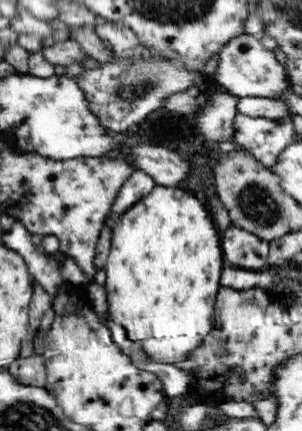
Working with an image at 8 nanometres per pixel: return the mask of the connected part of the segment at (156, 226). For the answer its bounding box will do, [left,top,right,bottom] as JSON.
[105,185,222,365]

